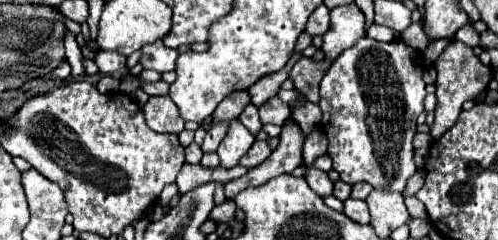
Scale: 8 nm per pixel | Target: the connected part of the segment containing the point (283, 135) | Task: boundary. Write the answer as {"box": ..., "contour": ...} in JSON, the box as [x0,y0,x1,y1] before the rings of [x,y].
{"box":[224,120,304,200],"contour":[[[286,120],[280,132],[280,144],[270,154],[270,158],[260,166],[248,170],[248,174],[244,174],[242,178],[224,184],[226,200],[234,200],[236,194],[248,186],[260,186],[280,174],[290,174],[294,168],[302,164],[302,144],[304,134],[300,126],[294,120]]]}

